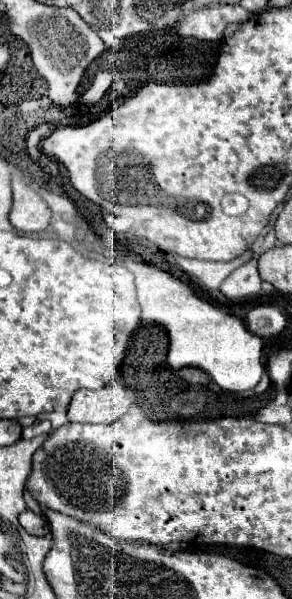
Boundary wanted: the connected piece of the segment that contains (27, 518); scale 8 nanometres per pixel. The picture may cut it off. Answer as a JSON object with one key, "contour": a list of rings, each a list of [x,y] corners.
{"contour":[[[24,510],[24,512],[20,514],[20,524],[22,524],[22,528],[24,528],[28,534],[32,534],[32,536],[46,536],[46,534],[50,532],[48,522],[46,522],[44,518],[28,512],[28,510]]]}

